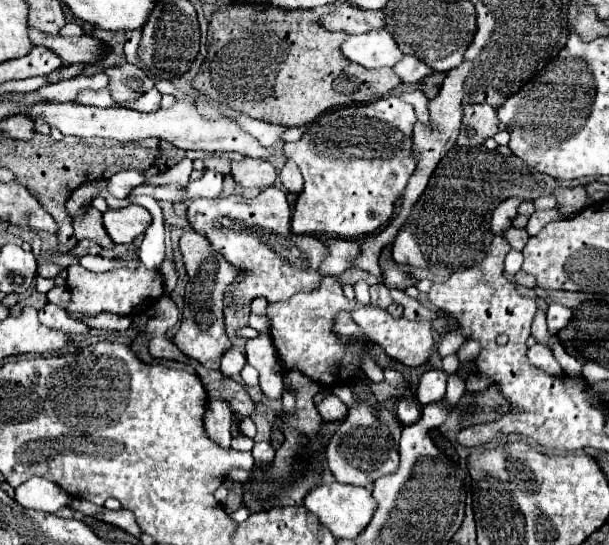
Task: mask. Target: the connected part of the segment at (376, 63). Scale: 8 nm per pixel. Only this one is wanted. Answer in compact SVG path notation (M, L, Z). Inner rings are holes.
M386 29L370 31L364 35L350 35L342 45L342 53L352 63L364 65L366 69L394 67L404 57Z

